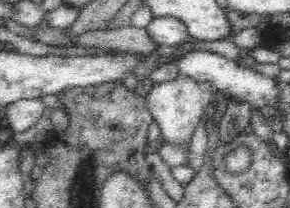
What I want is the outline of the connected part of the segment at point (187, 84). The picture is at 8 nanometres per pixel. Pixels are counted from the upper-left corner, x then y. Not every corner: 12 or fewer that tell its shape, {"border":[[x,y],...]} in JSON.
{"border":[[198,82],[152,85],[147,109],[164,143],[185,146],[204,115]]}

